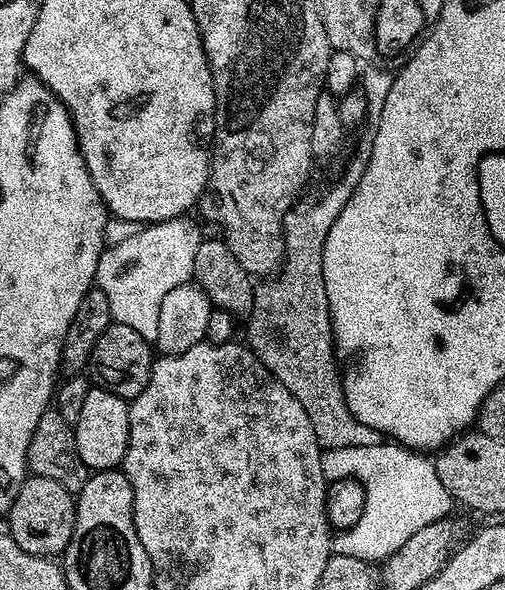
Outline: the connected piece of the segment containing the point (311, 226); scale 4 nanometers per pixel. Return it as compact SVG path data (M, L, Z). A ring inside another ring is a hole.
M363 124L360 129L362 134L358 137L359 145L355 147L346 170L339 175L338 182L319 201L312 202L303 213L294 211L287 217L284 230L286 252L281 270L273 279L259 284L254 291L254 309L258 318L250 329L249 348L262 360L263 367L277 381L284 383L284 387L288 387L288 391L292 391L296 399L300 399L300 407L308 411L308 419L312 419L316 439L323 449L372 447L381 445L384 441L384 435L380 431L354 418L346 402L342 390L342 374L334 351L334 328L330 322L330 308L322 278L324 239L328 231L332 231L332 223L340 219L340 211L344 211L356 183L360 183L364 167L368 167L377 130L377 124Z

